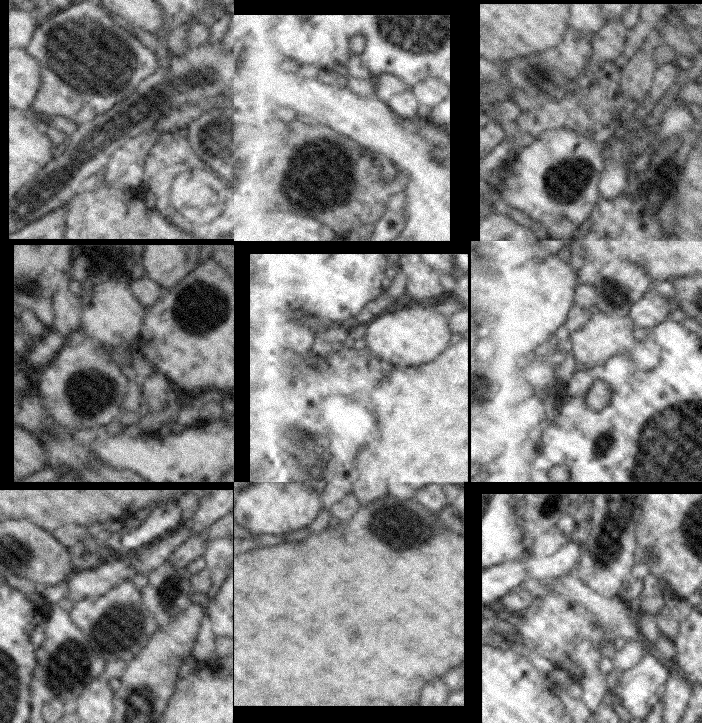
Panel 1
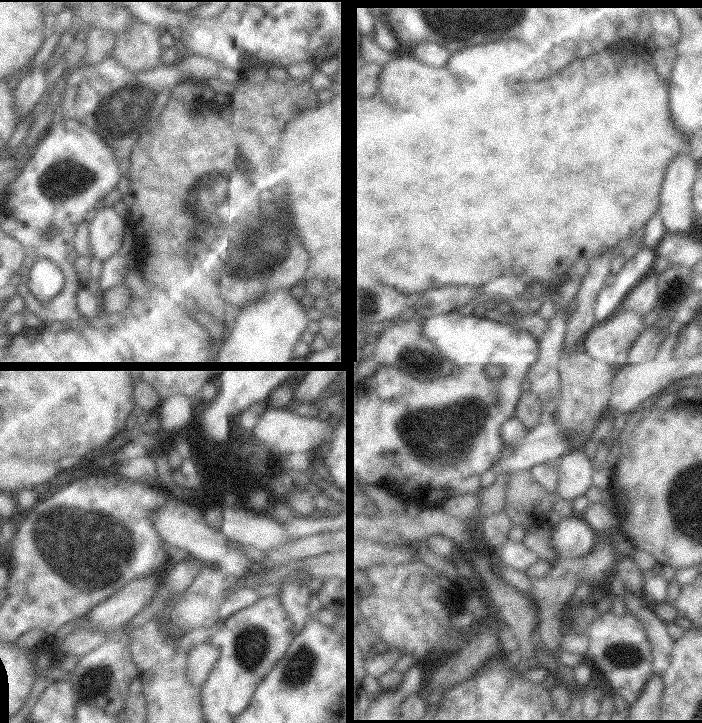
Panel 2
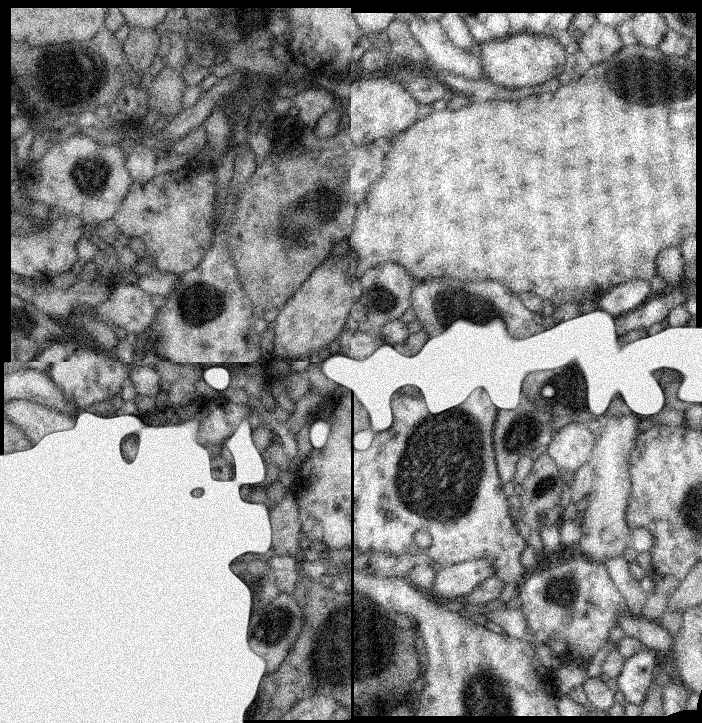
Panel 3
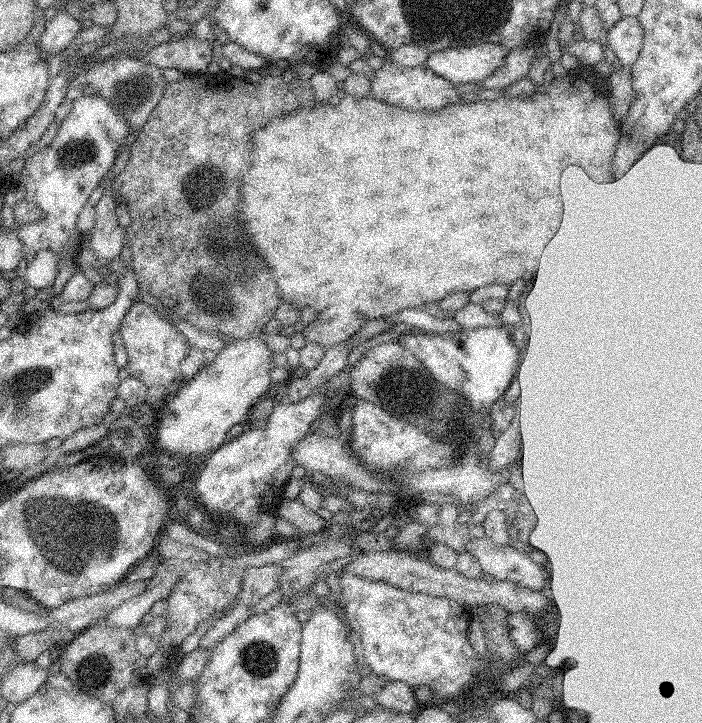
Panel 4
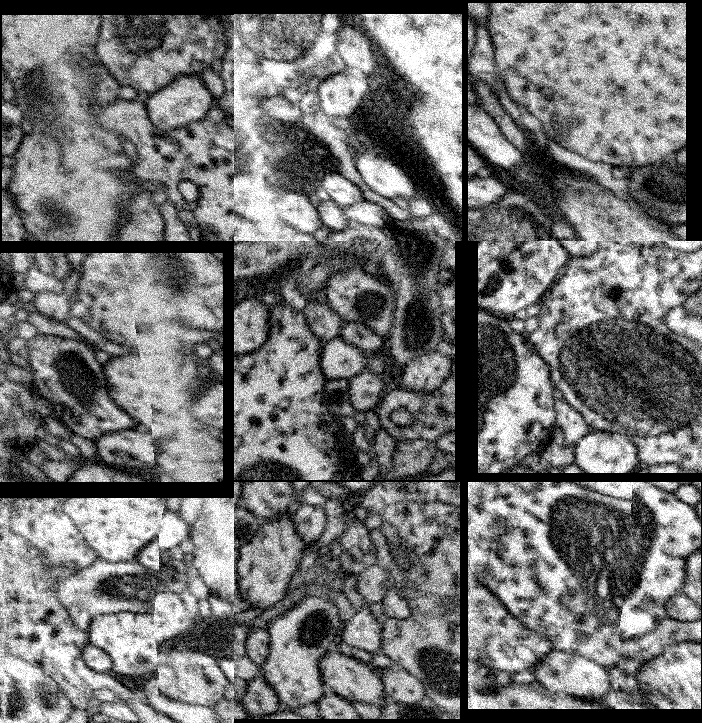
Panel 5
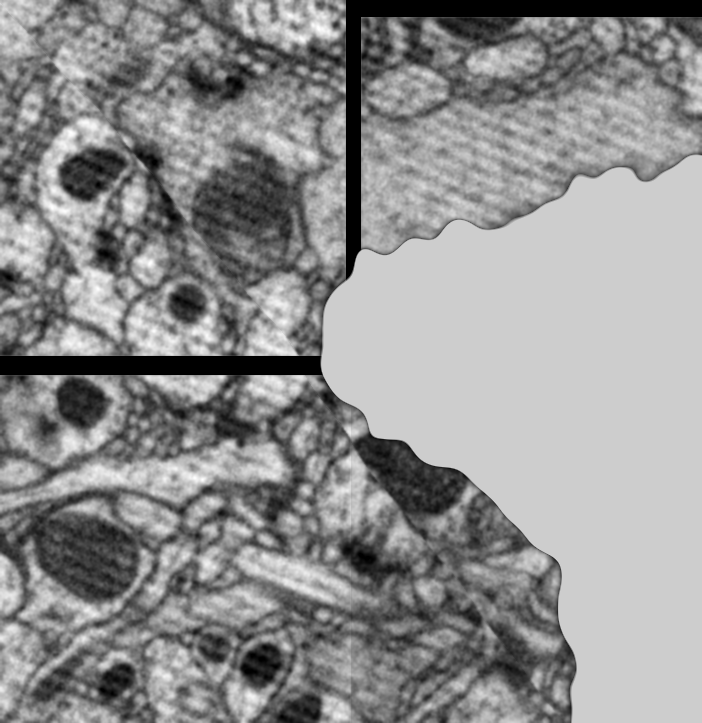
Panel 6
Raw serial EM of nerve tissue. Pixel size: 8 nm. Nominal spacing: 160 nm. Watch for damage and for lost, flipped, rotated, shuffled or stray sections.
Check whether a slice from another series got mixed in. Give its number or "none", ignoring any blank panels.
5

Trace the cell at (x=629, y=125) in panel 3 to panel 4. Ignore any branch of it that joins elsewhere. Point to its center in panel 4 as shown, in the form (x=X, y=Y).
(x=362, y=205)

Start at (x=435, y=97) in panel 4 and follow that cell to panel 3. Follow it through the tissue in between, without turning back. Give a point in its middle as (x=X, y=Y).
(x=371, y=109)

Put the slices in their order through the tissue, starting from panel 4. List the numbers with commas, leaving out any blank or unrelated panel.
4, 2, 6, 1, 3

